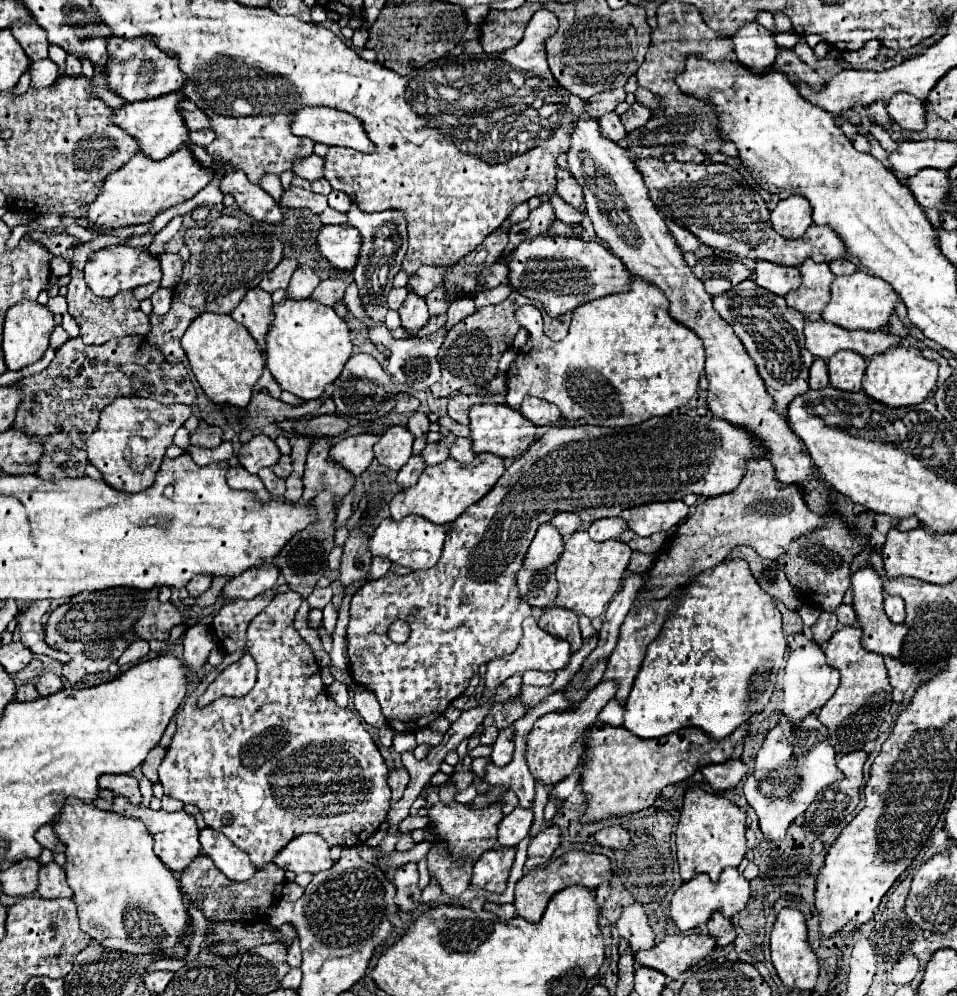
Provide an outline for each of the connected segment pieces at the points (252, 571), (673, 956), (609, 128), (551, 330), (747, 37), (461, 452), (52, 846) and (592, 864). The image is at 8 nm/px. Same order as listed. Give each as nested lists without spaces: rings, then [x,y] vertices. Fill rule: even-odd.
[[[262,563],[258,567],[250,567],[248,571],[232,577],[222,589],[222,597],[226,599],[254,599],[256,595],[272,589],[278,579],[278,567],[274,563]]]
[[[668,935],[652,949],[636,951],[634,959],[644,967],[664,973],[666,977],[678,979],[688,967],[710,955],[714,947],[716,943],[710,935]]]
[[[616,111],[612,113],[606,113],[604,117],[600,117],[600,129],[602,129],[602,135],[612,139],[612,141],[622,141],[626,137],[626,129],[620,121],[620,115]]]
[[[542,311],[542,317],[544,317],[544,333],[552,339],[552,341],[560,341],[568,335],[568,325],[570,325],[570,313],[566,315],[560,315],[558,319],[550,319],[544,311]]]
[[[756,21],[742,25],[738,33],[734,33],[732,43],[738,61],[756,73],[762,73],[768,67],[772,67],[776,59],[778,49],[774,35]]]
[[[456,439],[450,449],[450,457],[454,457],[460,463],[470,463],[476,453],[472,451],[472,441],[470,439]]]
[[[44,825],[38,829],[36,839],[40,845],[44,845],[46,849],[54,851],[54,853],[64,853],[64,845],[58,841],[56,833],[54,833],[54,825]]]
[[[574,849],[574,851],[568,851],[560,857],[554,857],[546,867],[542,869],[534,869],[530,873],[526,873],[518,883],[516,883],[516,911],[520,917],[524,917],[526,921],[530,923],[536,923],[540,921],[544,909],[546,909],[546,903],[550,901],[550,897],[568,887],[568,885],[584,885],[588,889],[596,889],[602,881],[608,881],[612,875],[610,871],[610,859],[606,855],[600,855],[600,853],[588,853],[584,849]]]

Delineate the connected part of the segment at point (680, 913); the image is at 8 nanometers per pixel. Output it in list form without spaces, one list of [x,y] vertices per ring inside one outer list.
[[[728,867],[722,871],[720,879],[714,883],[710,881],[710,877],[706,873],[698,873],[696,877],[692,877],[690,881],[682,883],[672,899],[670,899],[670,917],[672,921],[678,925],[680,931],[688,931],[688,929],[694,929],[694,927],[700,927],[708,921],[708,917],[714,913],[714,911],[720,911],[724,917],[732,919],[734,913],[742,911],[748,903],[748,897],[750,897],[750,887],[748,887],[748,881],[744,879],[744,875],[734,869],[734,867]]]

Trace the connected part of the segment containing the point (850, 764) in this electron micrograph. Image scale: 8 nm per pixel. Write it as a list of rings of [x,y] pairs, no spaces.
[[[864,751],[848,753],[842,759],[838,759],[838,769],[844,773],[844,779],[836,783],[836,789],[840,793],[848,793],[848,801],[860,801],[860,787],[862,787],[862,767],[866,761]]]

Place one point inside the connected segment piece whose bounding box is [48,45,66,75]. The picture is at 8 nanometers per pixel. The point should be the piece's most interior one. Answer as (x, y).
(57, 55)

